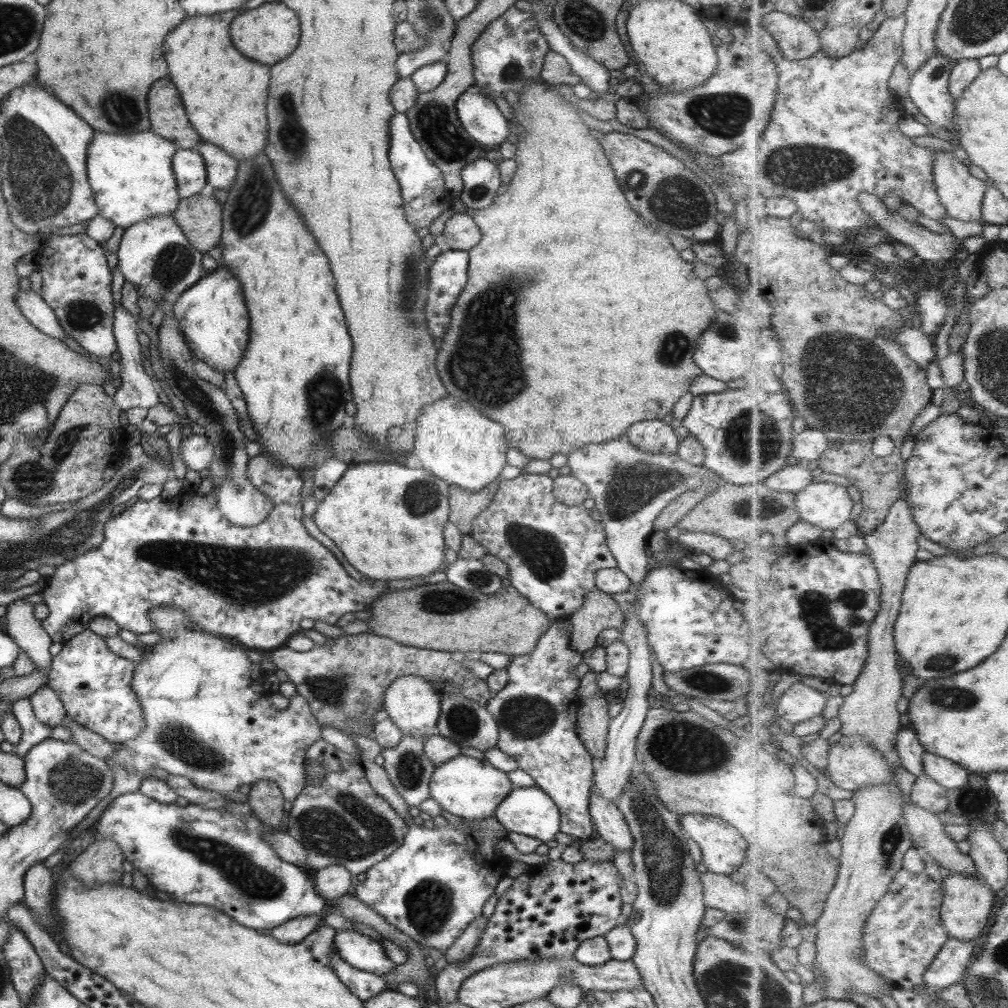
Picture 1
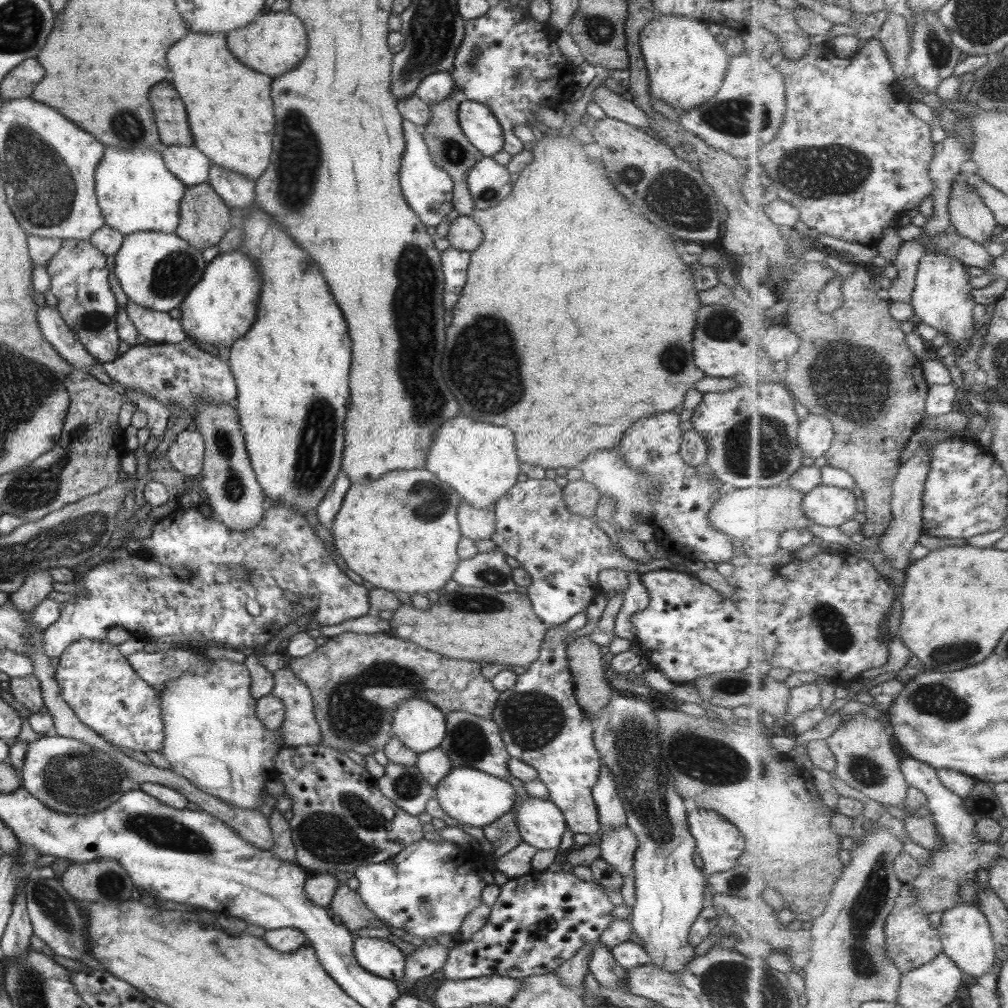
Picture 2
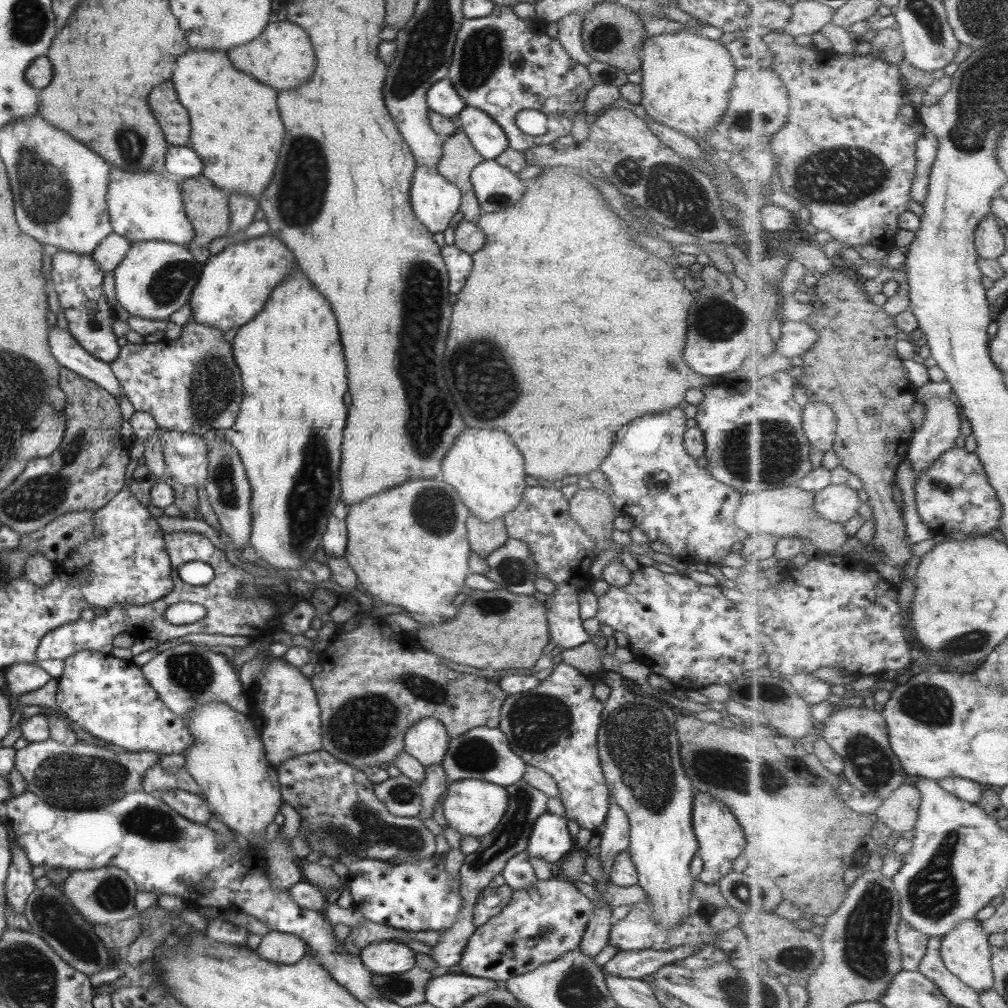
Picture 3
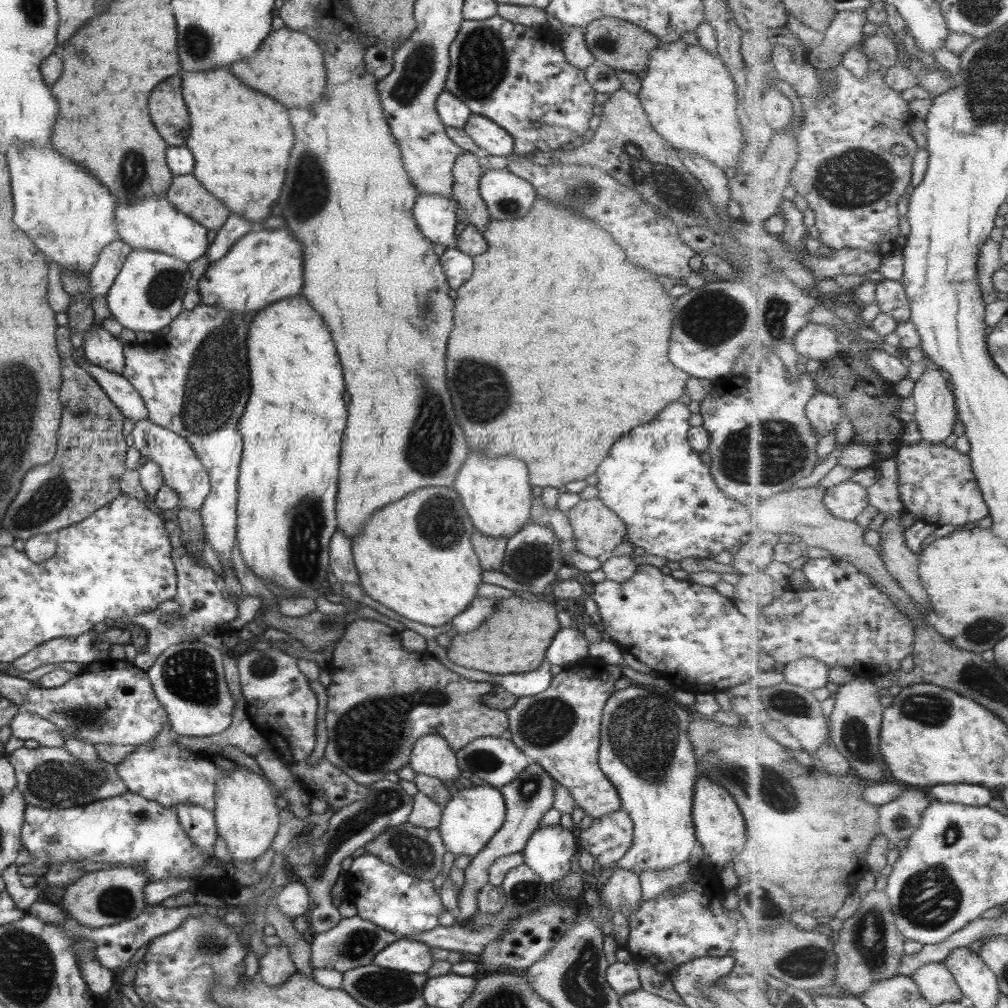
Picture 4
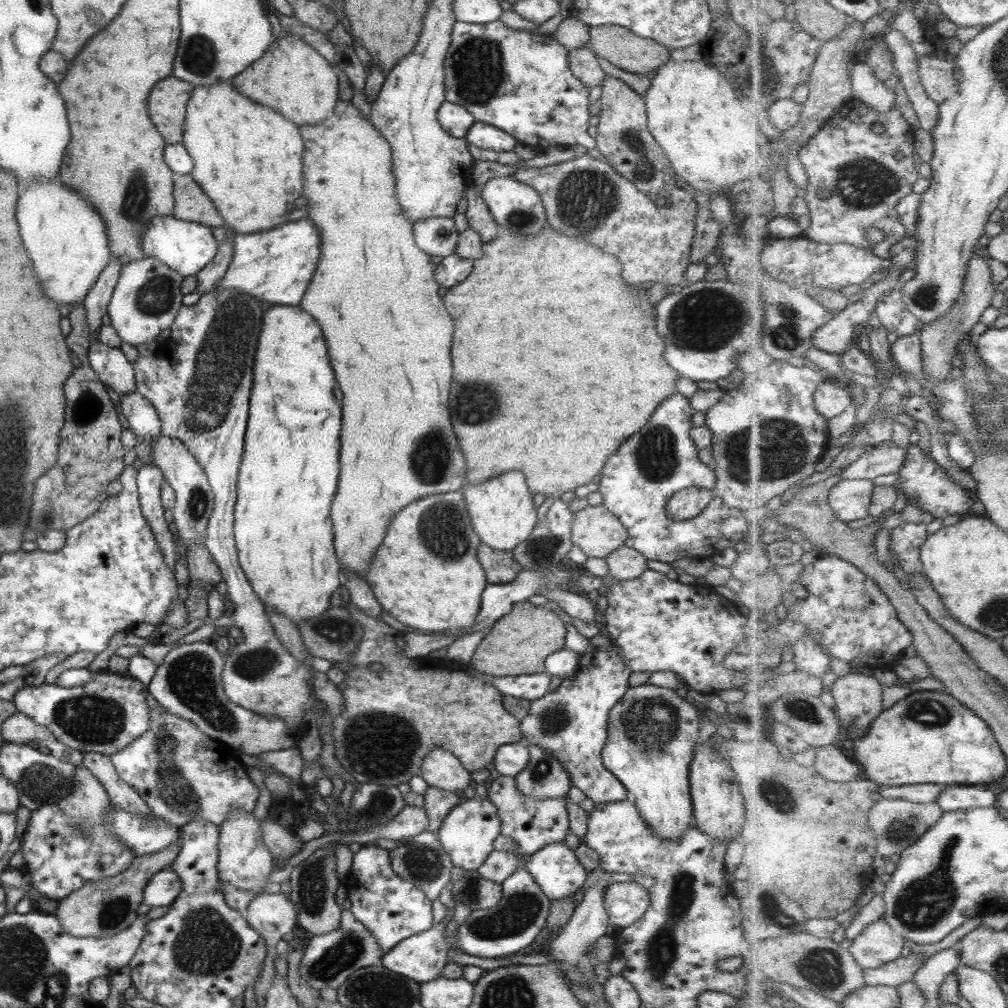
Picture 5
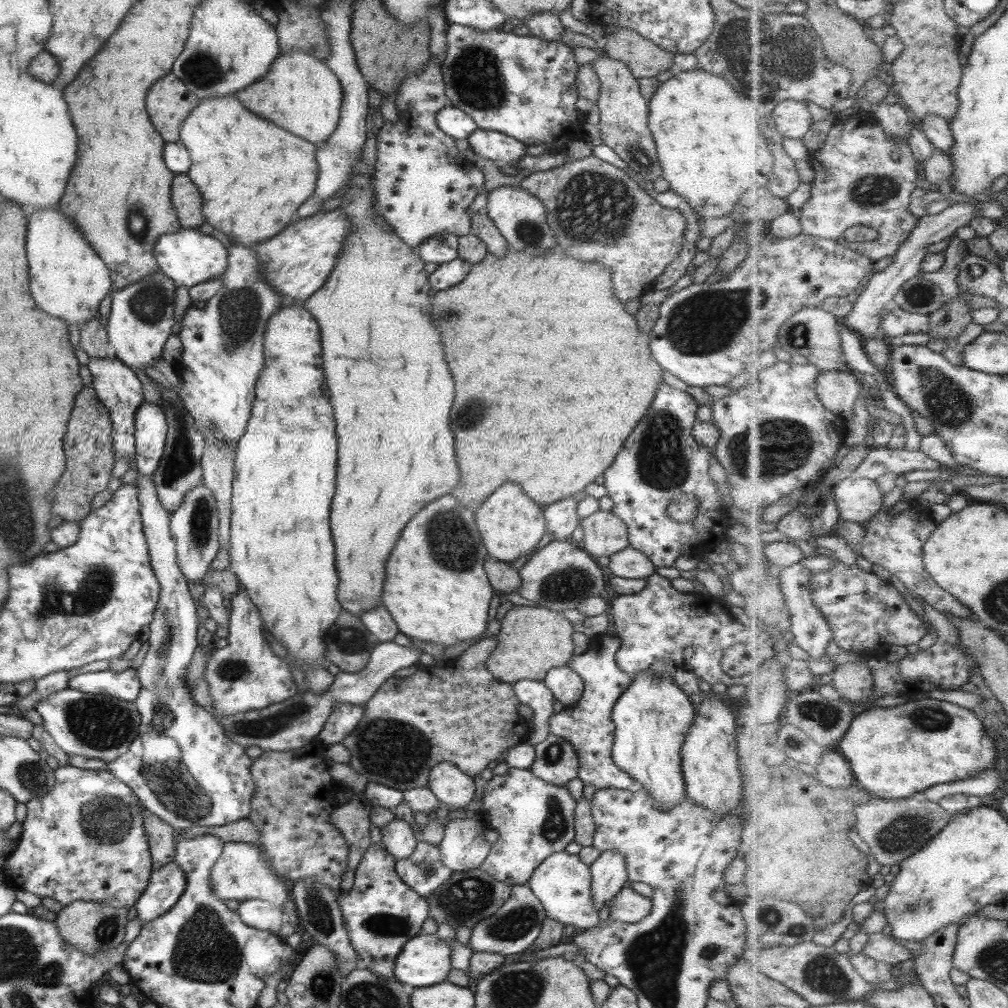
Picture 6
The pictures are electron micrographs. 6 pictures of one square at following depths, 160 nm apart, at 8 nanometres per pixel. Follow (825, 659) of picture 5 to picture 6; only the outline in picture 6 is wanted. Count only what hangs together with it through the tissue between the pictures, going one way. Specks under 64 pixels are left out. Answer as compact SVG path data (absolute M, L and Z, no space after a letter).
M800 561L797 564L783 567L779 582L781 582L781 592L783 592L792 619L790 637L813 660L819 660L821 656L827 654L827 646L831 640L834 640L834 634L828 619L825 618L820 607L813 600L813 579L815 578L813 572L814 570Z

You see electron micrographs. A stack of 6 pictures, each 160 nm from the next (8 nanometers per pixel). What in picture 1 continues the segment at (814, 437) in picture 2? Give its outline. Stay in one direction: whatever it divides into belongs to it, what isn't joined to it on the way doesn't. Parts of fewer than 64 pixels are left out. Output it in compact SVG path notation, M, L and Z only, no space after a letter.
M806 427L794 438L793 457L802 464L808 464L823 458L830 448L828 434L817 428Z

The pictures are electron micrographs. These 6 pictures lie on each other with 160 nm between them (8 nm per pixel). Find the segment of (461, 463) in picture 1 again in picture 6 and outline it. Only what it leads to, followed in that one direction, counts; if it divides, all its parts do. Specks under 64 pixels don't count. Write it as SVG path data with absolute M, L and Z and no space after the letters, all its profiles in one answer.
M513 482L501 484L474 510L474 521L481 542L492 559L511 563L518 556L528 554L547 530L543 507L536 505Z

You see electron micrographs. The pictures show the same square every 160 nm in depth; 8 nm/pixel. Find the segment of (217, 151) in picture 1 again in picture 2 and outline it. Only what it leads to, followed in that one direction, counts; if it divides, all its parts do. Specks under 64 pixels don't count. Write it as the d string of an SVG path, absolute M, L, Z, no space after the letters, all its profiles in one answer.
M210 165L208 170L208 185L226 204L227 208L247 208L253 204L254 181L229 169Z

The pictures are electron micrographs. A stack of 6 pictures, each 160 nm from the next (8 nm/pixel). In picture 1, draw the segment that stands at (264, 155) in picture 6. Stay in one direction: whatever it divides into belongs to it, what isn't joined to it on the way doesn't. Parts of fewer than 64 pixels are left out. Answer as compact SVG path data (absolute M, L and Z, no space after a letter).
M229 10L215 16L187 17L181 20L163 42L163 58L167 60L169 78L175 84L181 100L185 102L185 114L195 128L201 140L222 148L237 161L254 157L264 150L267 140L267 122L265 122L265 100L267 100L267 82L269 66L245 58L233 48L228 34L231 20L239 11Z

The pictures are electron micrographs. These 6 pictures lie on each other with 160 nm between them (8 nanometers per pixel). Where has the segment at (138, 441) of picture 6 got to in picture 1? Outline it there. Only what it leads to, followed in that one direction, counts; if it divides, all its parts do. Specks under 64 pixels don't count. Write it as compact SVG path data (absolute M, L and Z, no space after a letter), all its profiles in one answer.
M17 289L14 296L15 306L31 326L51 338L62 341L62 337L66 334L62 331L62 327L59 326L53 311L45 304L40 295L31 289Z

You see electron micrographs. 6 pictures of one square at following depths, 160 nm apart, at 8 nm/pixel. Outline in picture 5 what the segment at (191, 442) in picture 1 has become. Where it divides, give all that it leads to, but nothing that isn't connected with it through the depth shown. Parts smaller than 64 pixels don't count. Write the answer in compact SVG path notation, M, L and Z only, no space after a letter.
M159 433L157 436L151 437L148 444L151 449L153 465L161 472L165 483L174 492L174 506L168 511L168 521L175 524L179 539L182 540L186 548L195 543L202 544L201 537L207 526L209 514L213 510L213 491L201 466L189 454L183 443L176 438Z

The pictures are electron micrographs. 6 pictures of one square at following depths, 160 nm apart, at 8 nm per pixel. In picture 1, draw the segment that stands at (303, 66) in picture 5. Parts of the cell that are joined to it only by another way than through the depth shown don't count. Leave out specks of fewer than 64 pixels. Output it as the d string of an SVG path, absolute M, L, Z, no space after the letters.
M263 2L253 10L239 12L230 22L228 34L233 48L243 56L261 64L275 64L293 52L299 40L299 24L295 14L281 2Z

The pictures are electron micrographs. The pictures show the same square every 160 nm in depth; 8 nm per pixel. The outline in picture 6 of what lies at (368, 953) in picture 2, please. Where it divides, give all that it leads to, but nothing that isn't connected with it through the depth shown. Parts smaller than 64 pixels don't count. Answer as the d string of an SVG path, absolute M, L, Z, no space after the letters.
M419 934L409 938L393 964L396 981L414 988L433 986L445 981L451 970L450 948L435 934Z

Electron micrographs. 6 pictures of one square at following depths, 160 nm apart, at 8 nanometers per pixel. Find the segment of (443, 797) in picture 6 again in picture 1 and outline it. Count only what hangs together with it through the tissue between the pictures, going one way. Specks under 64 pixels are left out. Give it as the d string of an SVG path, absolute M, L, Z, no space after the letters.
M403 675L393 679L382 694L382 707L403 735L421 737L426 740L433 733L440 711L440 697L433 685L424 678Z

